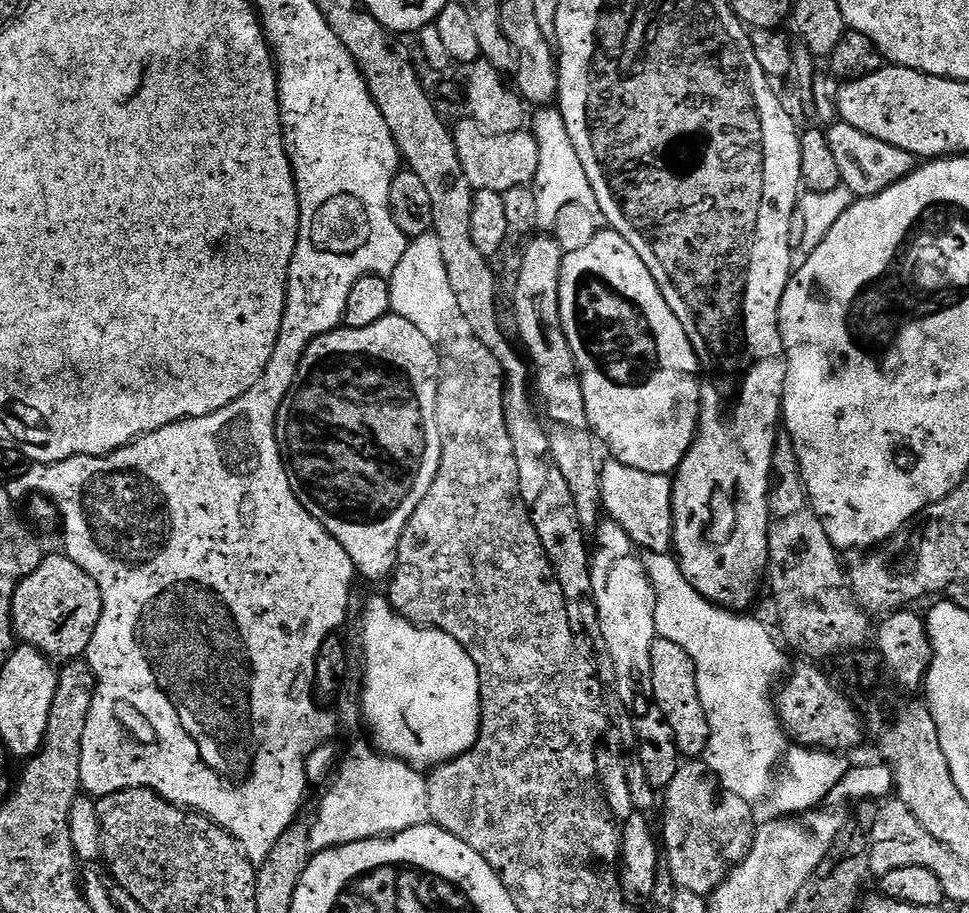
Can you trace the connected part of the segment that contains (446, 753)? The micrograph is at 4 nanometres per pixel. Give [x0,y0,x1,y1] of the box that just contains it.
[362,599,480,770]

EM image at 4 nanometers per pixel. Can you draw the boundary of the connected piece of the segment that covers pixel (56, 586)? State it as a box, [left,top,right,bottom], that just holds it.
[12,554,102,662]

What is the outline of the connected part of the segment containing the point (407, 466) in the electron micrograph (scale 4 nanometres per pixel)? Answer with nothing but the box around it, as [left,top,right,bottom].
[276,314,442,580]

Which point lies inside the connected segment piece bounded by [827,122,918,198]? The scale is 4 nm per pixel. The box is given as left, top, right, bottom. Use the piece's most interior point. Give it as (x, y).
(868, 165)

